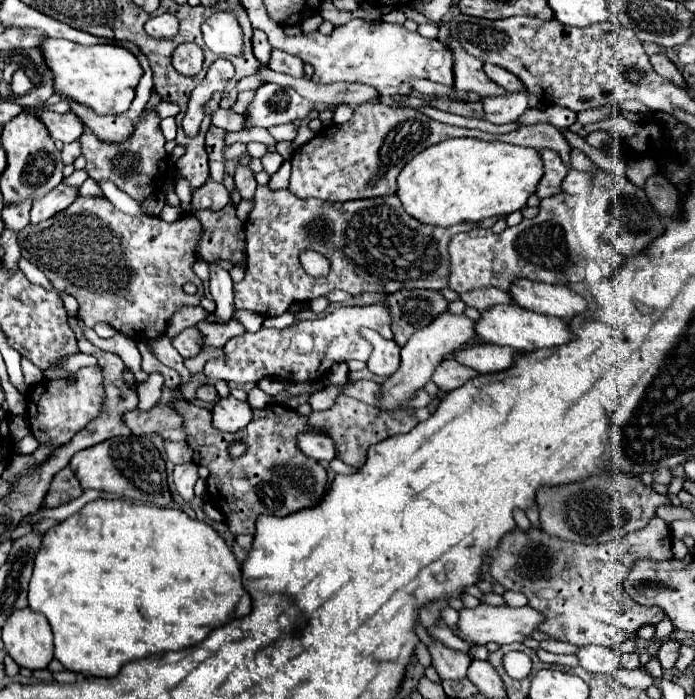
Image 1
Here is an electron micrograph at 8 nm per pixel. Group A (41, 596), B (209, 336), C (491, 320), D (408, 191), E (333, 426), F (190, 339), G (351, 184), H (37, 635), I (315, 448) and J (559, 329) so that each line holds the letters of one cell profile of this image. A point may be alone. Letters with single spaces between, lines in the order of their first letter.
A
B
C J
D
E
F
G
H
I

